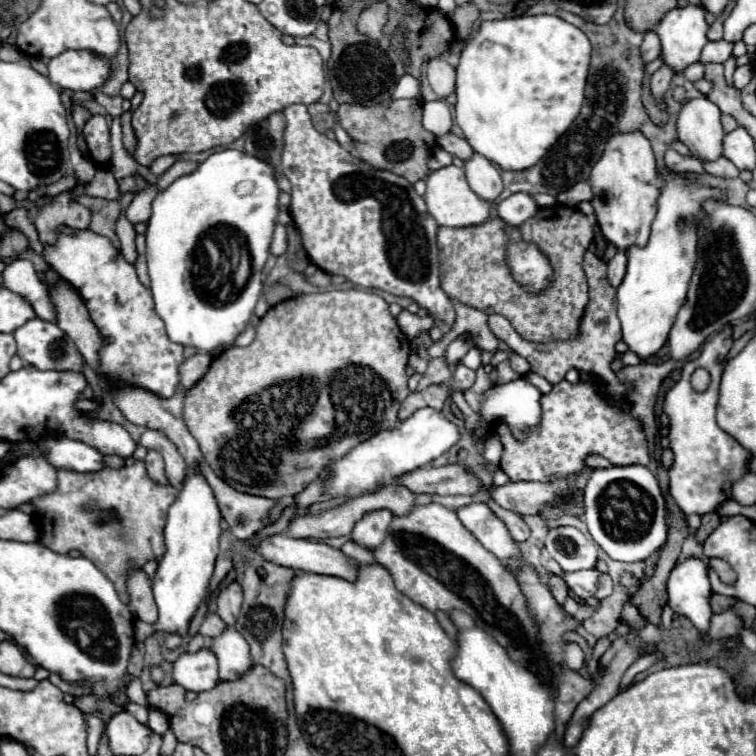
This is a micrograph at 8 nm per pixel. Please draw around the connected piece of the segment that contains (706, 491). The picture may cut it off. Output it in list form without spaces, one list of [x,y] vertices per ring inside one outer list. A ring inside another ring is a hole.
[[[726,326],[712,340],[708,340],[696,358],[690,358],[682,368],[682,378],[666,392],[664,414],[670,418],[670,450],[674,452],[674,462],[668,468],[670,476],[670,494],[678,504],[684,518],[698,514],[718,512],[718,508],[732,498],[732,486],[748,474],[748,460],[752,454],[730,434],[718,428],[716,424],[716,404],[718,404],[718,386],[724,366],[728,364],[726,354],[732,348],[732,328]],[[696,368],[710,372],[710,386],[704,392],[696,392],[690,386],[690,376]]]

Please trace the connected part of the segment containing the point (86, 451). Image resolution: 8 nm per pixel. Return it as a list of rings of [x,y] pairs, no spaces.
[[[50,436],[40,440],[38,444],[46,448],[44,458],[58,470],[66,468],[74,472],[98,472],[104,468],[104,456],[84,442],[70,440],[64,436]]]

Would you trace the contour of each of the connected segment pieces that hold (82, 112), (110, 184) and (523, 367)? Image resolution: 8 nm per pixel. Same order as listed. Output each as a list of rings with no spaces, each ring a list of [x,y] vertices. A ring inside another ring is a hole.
[[[72,104],[72,118],[74,118],[76,128],[82,130],[82,126],[90,120],[90,112],[84,106],[80,106],[80,104]]]
[[[98,170],[90,184],[86,184],[86,186],[80,184],[76,190],[72,190],[72,194],[74,194],[74,198],[84,194],[84,196],[98,196],[98,198],[106,198],[106,200],[118,200],[122,196],[116,188],[114,176],[104,170]]]
[[[500,344],[500,350],[504,350],[504,352],[508,352],[508,360],[510,360],[510,366],[512,366],[512,370],[516,372],[516,374],[520,374],[520,376],[526,376],[526,374],[530,374],[532,370],[530,370],[530,364],[522,358],[522,356],[518,356],[514,350],[510,350],[506,344]]]

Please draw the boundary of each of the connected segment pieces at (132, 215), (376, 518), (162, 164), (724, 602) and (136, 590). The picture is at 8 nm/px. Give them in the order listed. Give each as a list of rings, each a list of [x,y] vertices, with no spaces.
[[[154,188],[136,194],[134,200],[132,200],[132,204],[126,208],[126,218],[132,224],[148,222],[148,218],[150,218],[150,202],[154,200],[154,196],[156,196],[156,190]]]
[[[378,510],[378,512],[370,512],[366,514],[352,530],[352,540],[368,550],[374,550],[378,546],[382,546],[382,542],[388,536],[390,530],[390,522],[392,522],[392,512],[388,510]]]
[[[160,156],[160,158],[156,158],[156,160],[152,162],[150,170],[152,170],[154,174],[164,174],[176,160],[178,160],[176,156]]]
[[[714,594],[712,600],[710,600],[710,604],[712,604],[712,610],[714,610],[714,612],[726,612],[728,608],[732,608],[732,606],[736,604],[736,600],[734,600],[734,598],[720,596],[720,594]]]
[[[142,568],[128,570],[128,594],[136,616],[148,624],[154,624],[158,620],[158,608],[152,598],[152,582],[142,572]]]

